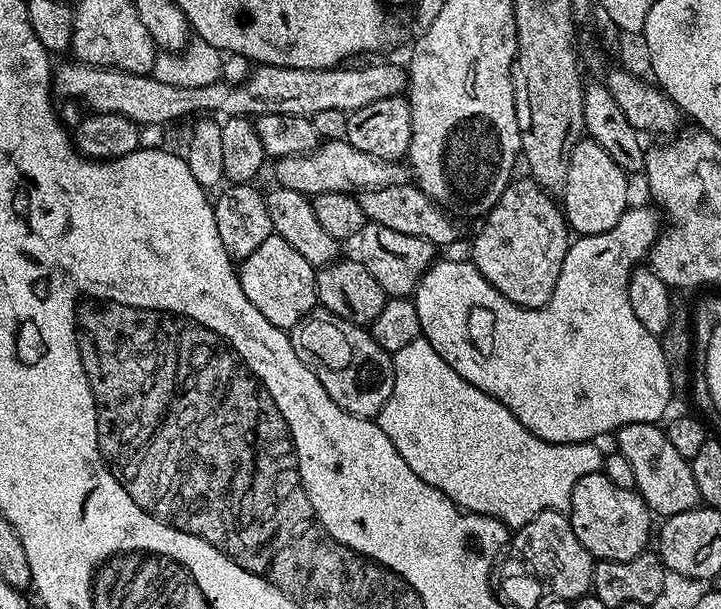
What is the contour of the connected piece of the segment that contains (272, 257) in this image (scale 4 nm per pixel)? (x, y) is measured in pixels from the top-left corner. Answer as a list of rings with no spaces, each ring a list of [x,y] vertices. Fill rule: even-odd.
[[[275,234],[268,236],[266,242],[262,242],[262,246],[247,256],[238,268],[242,290],[246,298],[254,302],[258,314],[262,314],[266,322],[285,330],[291,330],[307,312],[317,307],[316,273],[317,269],[306,262],[286,238]]]

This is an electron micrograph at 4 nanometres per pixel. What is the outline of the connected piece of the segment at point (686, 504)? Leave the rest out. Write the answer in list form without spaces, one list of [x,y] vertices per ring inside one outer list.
[[[659,423],[627,424],[615,433],[614,439],[615,447],[626,454],[630,467],[634,469],[635,491],[648,503],[649,512],[667,518],[682,514],[701,503],[698,486],[694,486],[691,463],[682,458],[682,454],[678,454],[667,431]]]

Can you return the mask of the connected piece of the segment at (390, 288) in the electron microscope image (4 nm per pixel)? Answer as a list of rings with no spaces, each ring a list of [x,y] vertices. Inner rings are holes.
[[[371,222],[365,223],[364,229],[360,231],[359,244],[358,259],[364,263],[366,270],[370,270],[374,282],[382,286],[385,297],[388,298],[411,297],[438,256],[437,245],[426,238],[414,238],[414,234],[402,234],[398,230],[390,230],[386,226]]]

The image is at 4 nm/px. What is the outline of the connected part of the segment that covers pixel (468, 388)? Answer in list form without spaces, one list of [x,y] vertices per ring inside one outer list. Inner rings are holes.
[[[423,336],[414,338],[414,342],[394,353],[392,365],[394,390],[380,411],[380,429],[394,442],[394,450],[402,454],[406,466],[410,466],[422,482],[430,482],[430,486],[442,490],[446,498],[466,512],[500,520],[509,530],[515,530],[526,526],[526,522],[542,514],[542,510],[564,512],[571,509],[574,486],[578,486],[578,481],[586,478],[586,474],[603,469],[605,453],[599,452],[595,443],[551,444],[538,438],[526,430],[502,402],[459,376]]]

